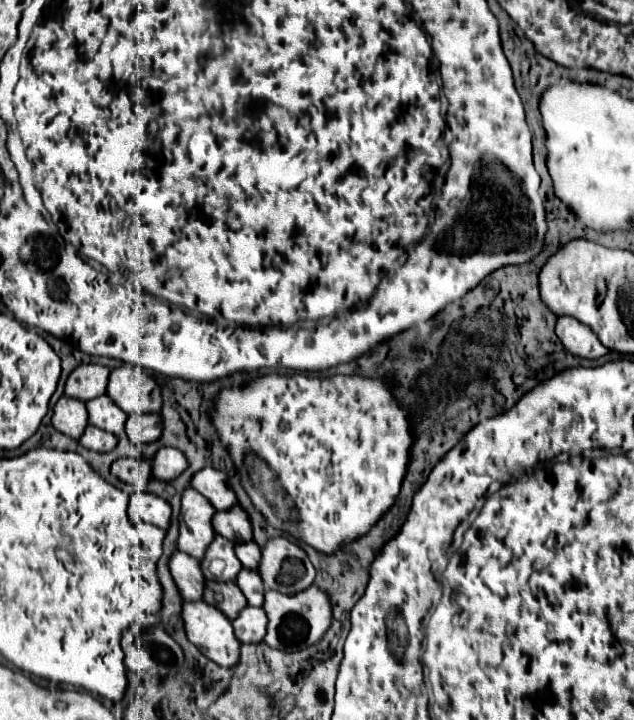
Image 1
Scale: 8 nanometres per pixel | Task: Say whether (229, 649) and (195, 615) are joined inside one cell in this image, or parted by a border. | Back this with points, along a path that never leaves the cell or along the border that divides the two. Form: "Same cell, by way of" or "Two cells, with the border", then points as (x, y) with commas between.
Same cell, by way of (230, 643), (196, 624)

